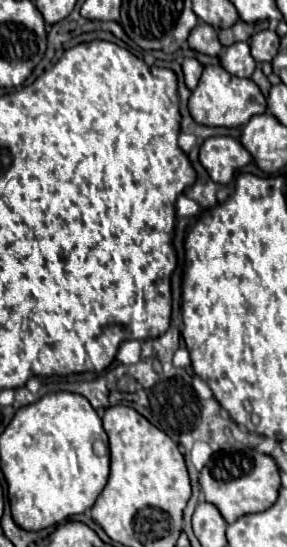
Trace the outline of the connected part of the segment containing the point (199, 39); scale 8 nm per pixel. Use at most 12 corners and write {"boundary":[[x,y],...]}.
{"boundary":[[202,22],[190,32],[192,50],[218,56],[218,32]]}

